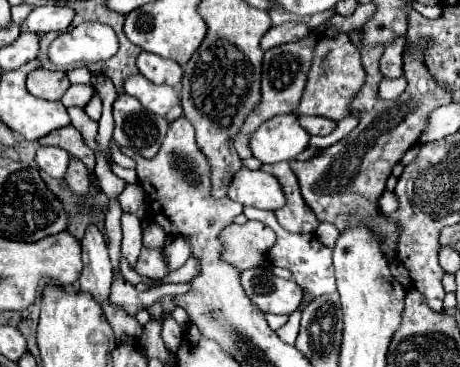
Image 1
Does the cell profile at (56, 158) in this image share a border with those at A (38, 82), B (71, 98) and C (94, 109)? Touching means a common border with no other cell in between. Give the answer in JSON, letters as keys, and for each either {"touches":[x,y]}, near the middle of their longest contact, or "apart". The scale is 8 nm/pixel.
{"A":"apart","B":"apart","C":"apart"}

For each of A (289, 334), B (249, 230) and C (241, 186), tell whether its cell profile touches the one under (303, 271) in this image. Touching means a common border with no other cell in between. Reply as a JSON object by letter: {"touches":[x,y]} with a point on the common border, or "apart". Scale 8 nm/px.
{"A":{"touches":[307,295]},"B":{"touches":[271,230]},"C":{"touches":[259,208]}}

